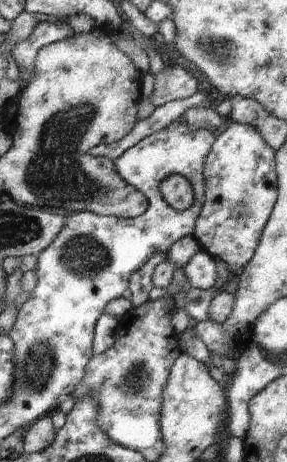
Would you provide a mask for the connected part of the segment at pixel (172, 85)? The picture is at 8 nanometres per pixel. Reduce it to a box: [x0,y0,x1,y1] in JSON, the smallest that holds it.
[151,67,198,106]

